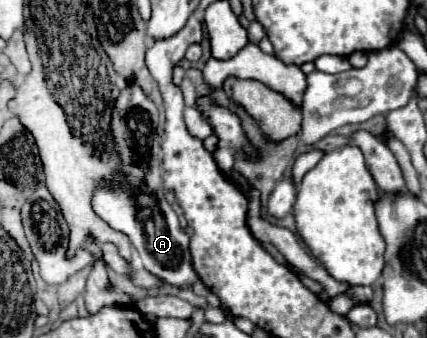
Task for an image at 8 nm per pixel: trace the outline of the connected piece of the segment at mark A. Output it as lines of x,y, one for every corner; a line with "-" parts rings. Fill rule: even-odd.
130,85
124,91
120,91
120,97
116,99
112,111
112,135
120,149
122,171
126,173
126,181
116,191
98,189
94,195
94,211
108,225
112,225
112,229
130,237
134,249
142,259
142,265
152,275
156,275
172,287
190,289
200,277
194,271
190,255
190,237
182,231
174,209
164,197
166,191
162,187
160,175
160,139
156,127
158,109
142,93
142,89

